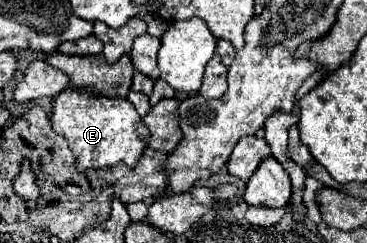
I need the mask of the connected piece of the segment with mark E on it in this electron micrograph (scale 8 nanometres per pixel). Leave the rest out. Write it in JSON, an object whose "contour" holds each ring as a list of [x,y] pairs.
{"contour":[[[69,87],[55,97],[51,121],[55,131],[67,139],[75,155],[75,169],[79,171],[111,167],[119,161],[135,167],[149,143],[149,131],[127,99],[91,97],[89,91],[77,87]]]}

